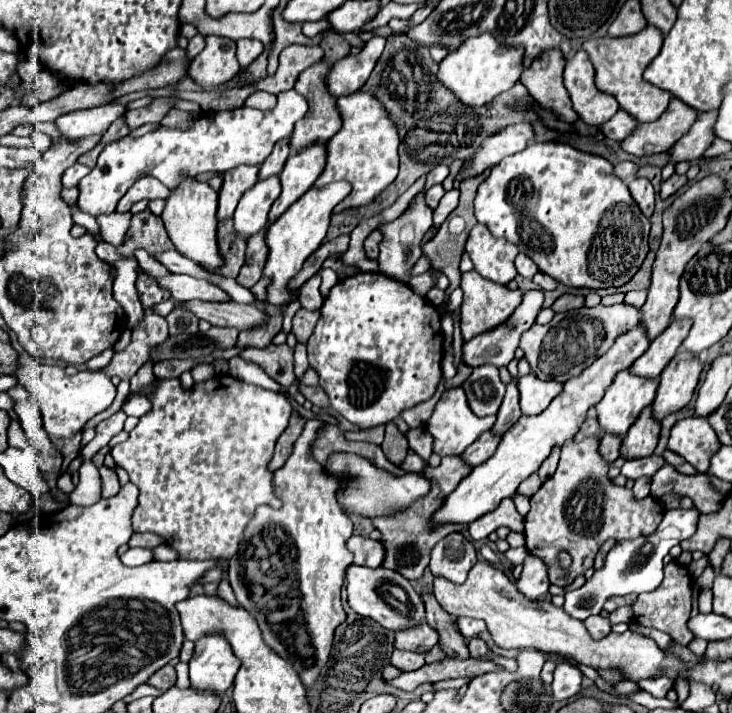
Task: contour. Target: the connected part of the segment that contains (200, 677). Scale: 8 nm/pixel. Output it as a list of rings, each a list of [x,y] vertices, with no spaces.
[[[206,635],[202,641],[196,643],[194,657],[190,659],[190,687],[194,691],[200,693],[210,691],[214,695],[224,695],[232,687],[236,671],[238,671],[238,659],[230,651],[230,645],[226,643],[226,639],[222,639],[222,635]]]

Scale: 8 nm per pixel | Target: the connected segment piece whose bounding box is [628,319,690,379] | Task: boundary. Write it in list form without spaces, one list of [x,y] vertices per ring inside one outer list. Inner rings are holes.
[[[672,321],[670,327],[650,343],[650,347],[632,363],[628,371],[644,379],[658,379],[670,359],[678,353],[678,347],[686,339],[688,331],[690,321]]]

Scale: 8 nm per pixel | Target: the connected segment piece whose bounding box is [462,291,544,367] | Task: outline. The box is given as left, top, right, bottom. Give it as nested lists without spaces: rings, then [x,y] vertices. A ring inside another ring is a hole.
[[[542,291],[522,293],[522,303],[514,309],[514,313],[504,323],[500,323],[498,327],[494,327],[490,331],[484,331],[484,333],[476,335],[474,339],[470,339],[468,343],[464,343],[464,349],[462,349],[464,351],[464,363],[468,363],[470,367],[478,367],[478,365],[484,365],[484,363],[490,363],[490,365],[496,365],[496,367],[508,365],[514,359],[514,351],[520,343],[520,335],[536,323],[536,317],[542,309],[542,301],[544,301]]]

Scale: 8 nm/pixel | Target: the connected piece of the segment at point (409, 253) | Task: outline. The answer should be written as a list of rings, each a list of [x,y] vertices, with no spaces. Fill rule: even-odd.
[[[420,191],[416,193],[414,201],[406,207],[406,211],[388,223],[380,223],[378,231],[384,235],[382,243],[380,243],[380,255],[378,255],[378,263],[380,263],[380,273],[384,275],[394,275],[394,279],[402,279],[404,283],[408,283],[406,273],[410,271],[410,267],[418,261],[418,257],[422,255],[420,249],[420,241],[424,237],[424,233],[432,227],[432,209],[426,203],[426,193]]]

